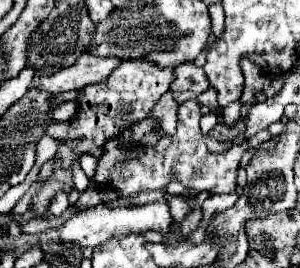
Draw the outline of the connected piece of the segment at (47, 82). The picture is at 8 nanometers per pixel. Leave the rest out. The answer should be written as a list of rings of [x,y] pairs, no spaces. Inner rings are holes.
[[[81,55],[71,67],[57,71],[51,77],[45,75],[35,75],[35,87],[41,91],[49,93],[63,93],[63,91],[73,91],[73,89],[83,89],[91,83],[103,81],[111,75],[113,69],[117,69],[123,61],[121,59],[97,59],[95,55]]]

